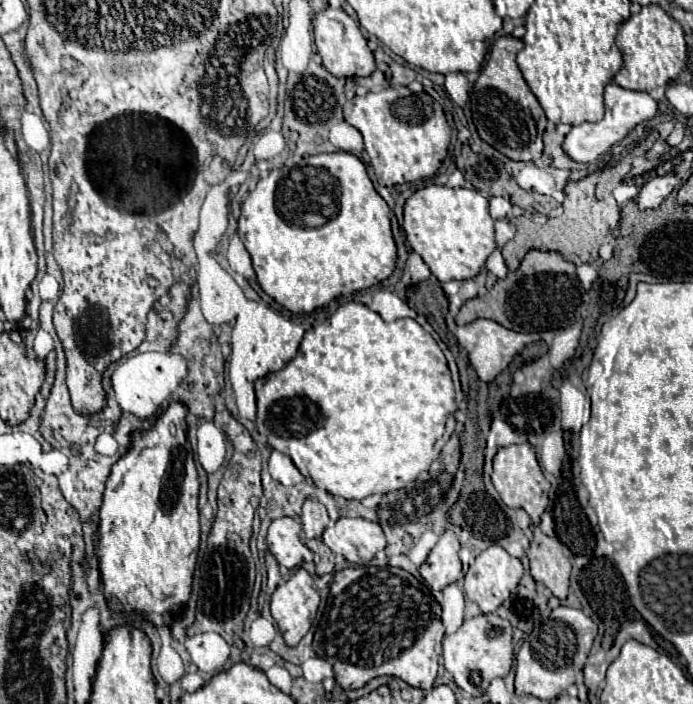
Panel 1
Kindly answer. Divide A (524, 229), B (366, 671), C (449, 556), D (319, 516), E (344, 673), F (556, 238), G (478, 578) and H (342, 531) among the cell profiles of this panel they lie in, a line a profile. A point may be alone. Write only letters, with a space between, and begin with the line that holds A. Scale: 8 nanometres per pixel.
A F
B E
C
D
G
H

